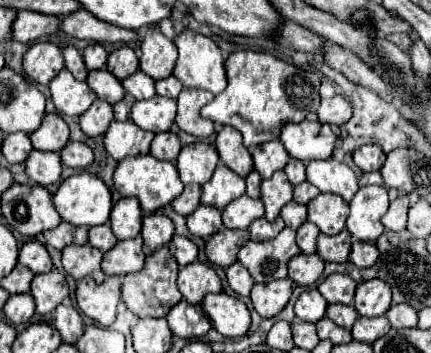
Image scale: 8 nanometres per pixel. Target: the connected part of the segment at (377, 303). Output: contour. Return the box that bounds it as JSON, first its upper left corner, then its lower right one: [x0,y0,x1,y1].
[354,279,392,317]

